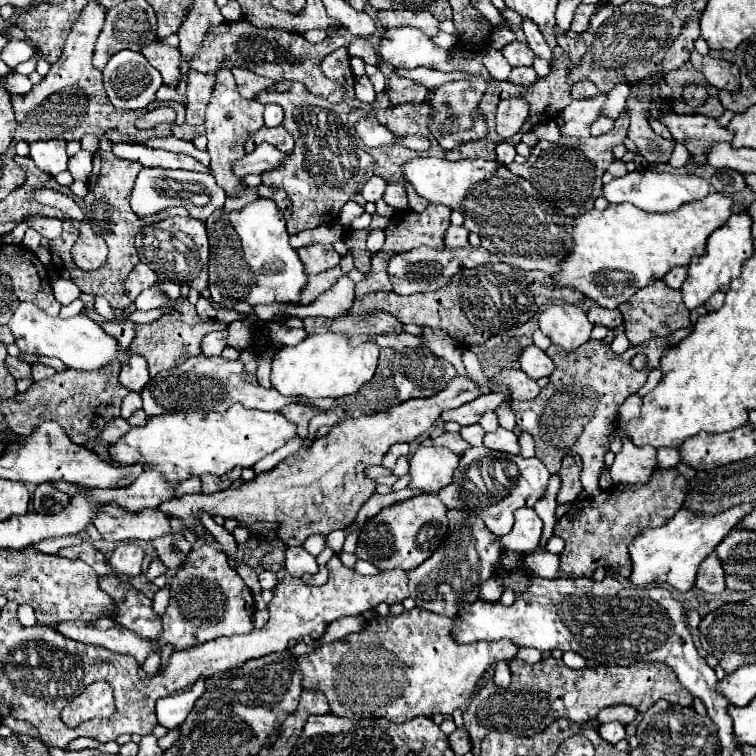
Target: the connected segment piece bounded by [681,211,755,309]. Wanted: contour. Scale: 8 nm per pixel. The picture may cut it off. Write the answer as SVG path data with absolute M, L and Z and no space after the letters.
M741 211L737 215L731 215L729 221L721 229L713 231L711 237L707 239L707 255L691 259L687 279L681 287L685 305L689 309L695 309L695 307L703 305L721 285L729 285L729 281L741 273L743 263L747 261L747 257L753 255L753 251L755 251L755 243L753 243L753 235L751 235L749 213Z

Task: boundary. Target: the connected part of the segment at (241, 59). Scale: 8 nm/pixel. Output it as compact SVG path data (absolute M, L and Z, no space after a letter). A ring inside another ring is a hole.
M241 19L235 23L223 23L219 27L213 27L203 41L203 51L191 61L191 69L214 74L221 67L245 67L273 81L301 81L311 93L321 95L331 103L339 103L343 97L343 87L335 87L335 83L323 75L319 67L323 61L321 51L321 43L313 45L305 41L299 33L285 33L281 29L257 29L249 25L249 21Z

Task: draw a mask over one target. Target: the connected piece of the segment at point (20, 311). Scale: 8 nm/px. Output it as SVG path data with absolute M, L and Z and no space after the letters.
M25 301L17 307L15 315L7 323L11 329L15 343L19 345L21 353L31 353L31 355L47 355L47 357L57 357L61 359L69 369L83 369L83 371L93 371L103 367L105 363L117 359L121 365L129 359L129 351L121 351L117 345L117 339L107 335L93 319L87 315L75 315L69 319L63 317L53 317L39 309L37 305Z

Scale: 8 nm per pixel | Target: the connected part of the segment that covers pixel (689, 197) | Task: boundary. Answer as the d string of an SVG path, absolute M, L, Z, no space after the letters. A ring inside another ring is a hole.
M633 171L625 177L613 179L603 187L603 195L609 203L631 203L643 211L669 213L679 209L683 203L703 199L709 195L709 183L699 175L677 175L677 173L655 173L655 171Z

